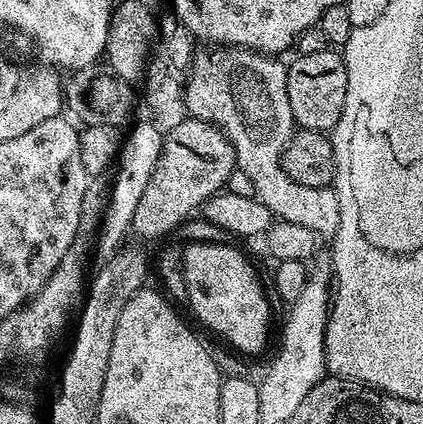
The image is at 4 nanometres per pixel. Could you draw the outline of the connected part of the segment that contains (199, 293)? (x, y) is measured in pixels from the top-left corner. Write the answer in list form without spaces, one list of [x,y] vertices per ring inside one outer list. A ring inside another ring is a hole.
[[[192,242],[184,249],[184,280],[187,305],[192,305],[196,318],[204,326],[209,326],[216,334],[221,334],[227,345],[241,355],[256,354],[268,342],[268,321],[272,314],[268,311],[268,298],[264,295],[264,286],[252,267],[252,262],[240,250],[232,246],[223,246],[220,242]]]

